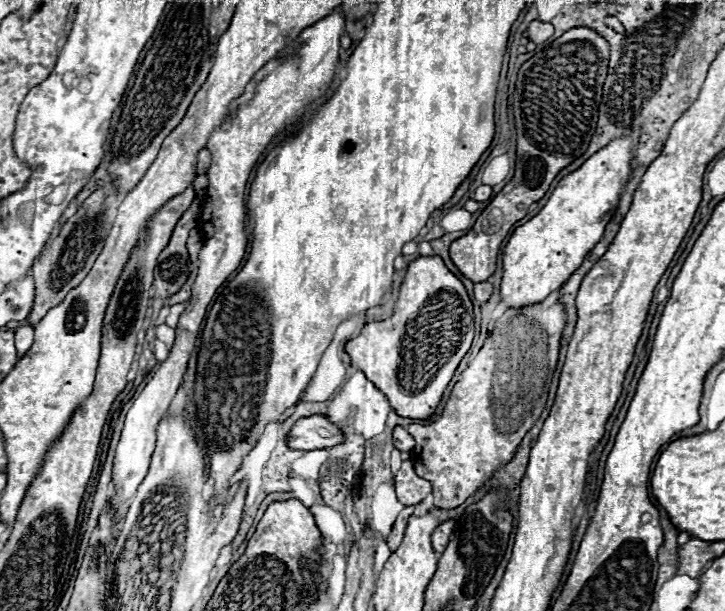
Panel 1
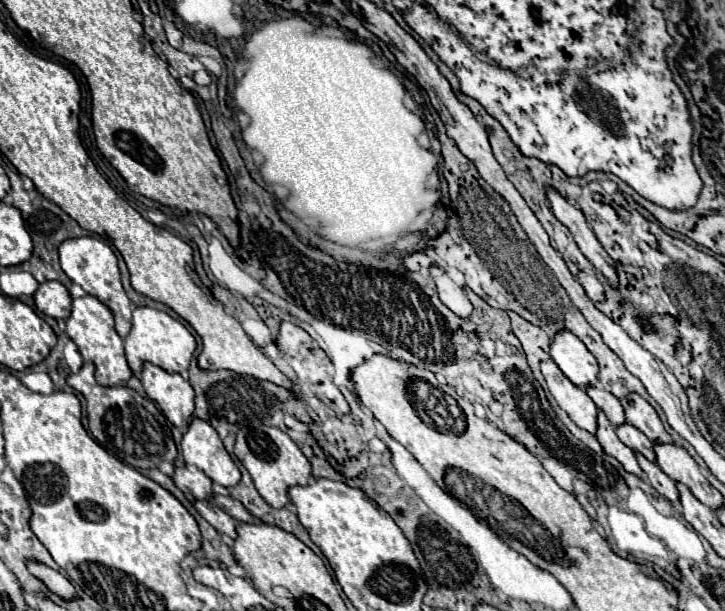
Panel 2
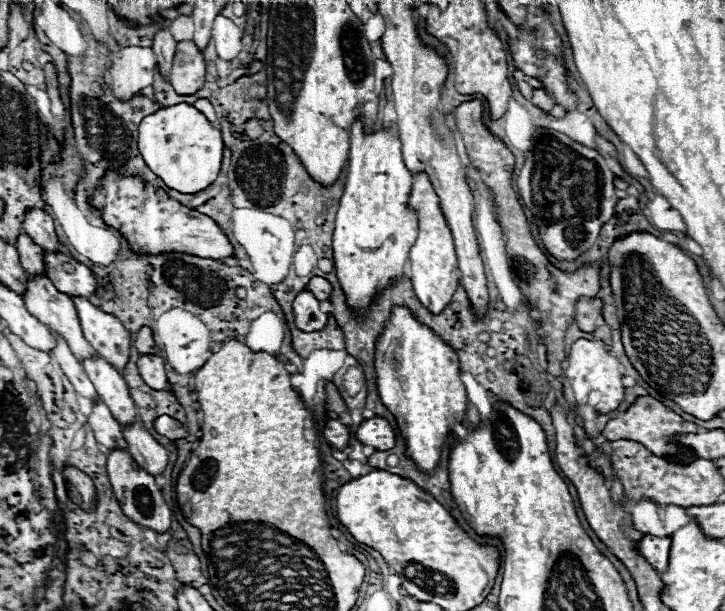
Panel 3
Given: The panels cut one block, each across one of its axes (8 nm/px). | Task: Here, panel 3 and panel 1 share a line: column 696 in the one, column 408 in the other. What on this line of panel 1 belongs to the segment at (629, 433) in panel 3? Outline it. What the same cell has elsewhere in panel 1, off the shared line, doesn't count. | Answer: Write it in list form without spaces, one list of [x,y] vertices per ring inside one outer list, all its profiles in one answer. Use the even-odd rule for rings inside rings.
[[[538,302],[506,310],[478,356],[460,374],[446,408],[428,426],[408,426],[416,440],[412,454],[422,460],[414,462],[414,468],[418,476],[432,482],[434,506],[450,510],[464,504],[514,458],[522,438],[546,406],[546,388],[558,364],[564,328],[566,310],[562,302],[550,306]]]

